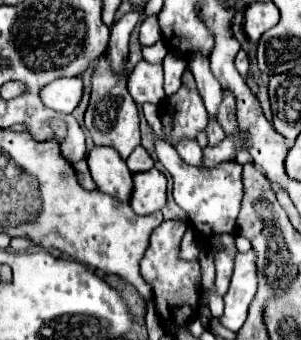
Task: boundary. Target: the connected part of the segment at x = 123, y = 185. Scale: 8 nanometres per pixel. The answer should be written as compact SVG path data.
M94 146L88 154L88 166L100 192L106 192L122 202L130 200L132 174L120 154L110 146Z

